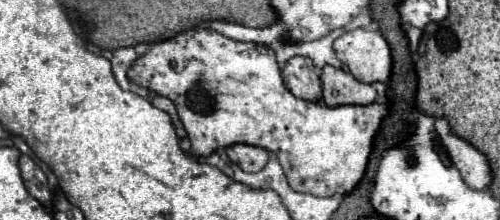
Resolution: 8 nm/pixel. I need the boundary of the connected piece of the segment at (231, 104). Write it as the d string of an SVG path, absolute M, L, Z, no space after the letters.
M213 29L181 31L171 39L151 45L145 55L135 59L135 63L127 71L127 77L137 85L147 87L149 91L155 91L157 95L169 97L175 103L177 113L181 115L179 119L189 135L193 157L209 157L213 151L229 147L233 143L263 147L267 151L277 153L293 191L317 197L337 193L347 195L353 191L353 187L361 181L365 173L373 135L379 131L379 123L387 111L387 107L379 103L367 107L327 107L325 103L309 103L303 99L295 99L295 95L283 85L279 65L269 47L259 43L233 41Z

